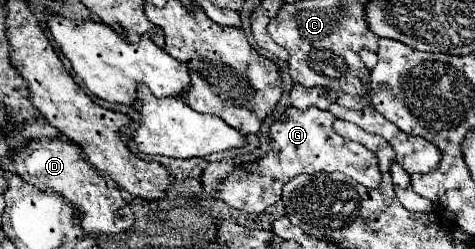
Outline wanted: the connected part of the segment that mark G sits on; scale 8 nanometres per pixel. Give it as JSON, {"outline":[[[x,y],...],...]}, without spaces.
{"outline":[[[287,107],[281,117],[277,117],[269,129],[269,149],[263,157],[251,163],[239,163],[233,171],[217,185],[215,199],[227,203],[233,209],[245,213],[261,213],[281,199],[283,185],[301,173],[319,173],[319,171],[339,171],[355,179],[365,187],[377,187],[381,183],[379,167],[375,153],[359,143],[345,141],[333,131],[335,117],[329,111],[309,107],[299,111]]]}

